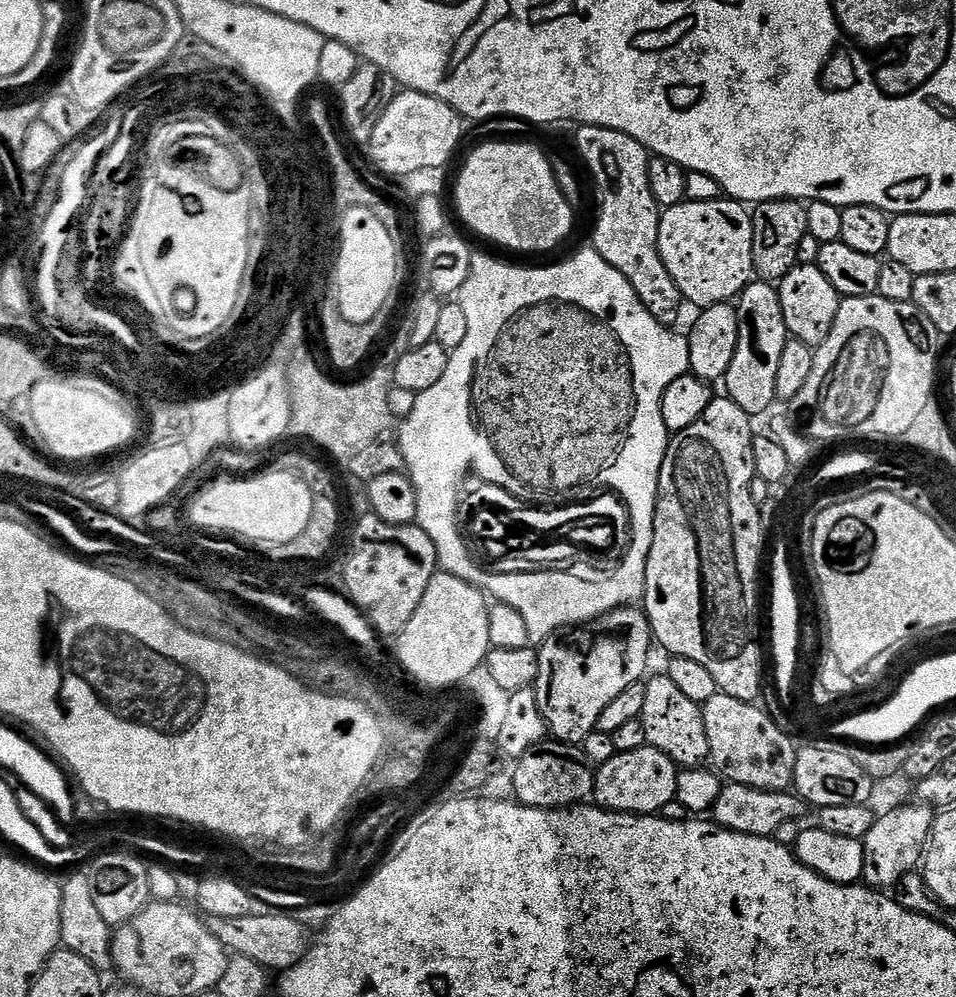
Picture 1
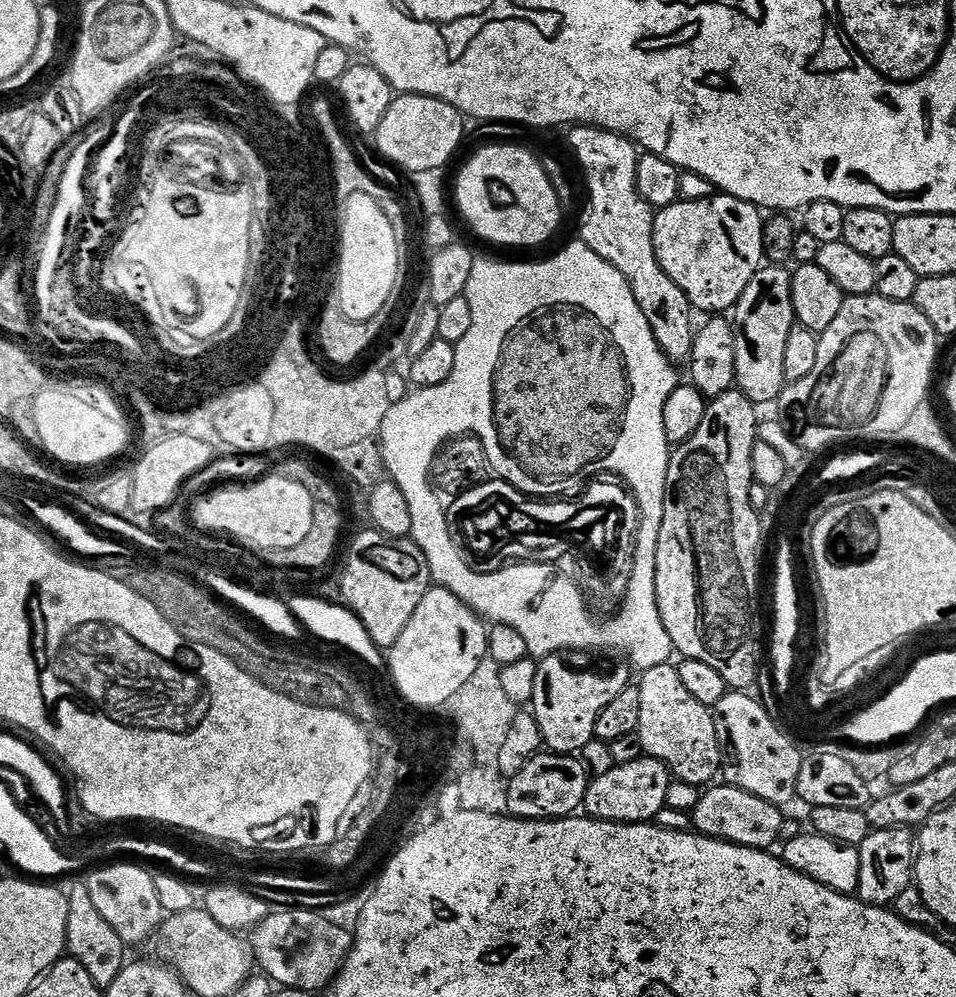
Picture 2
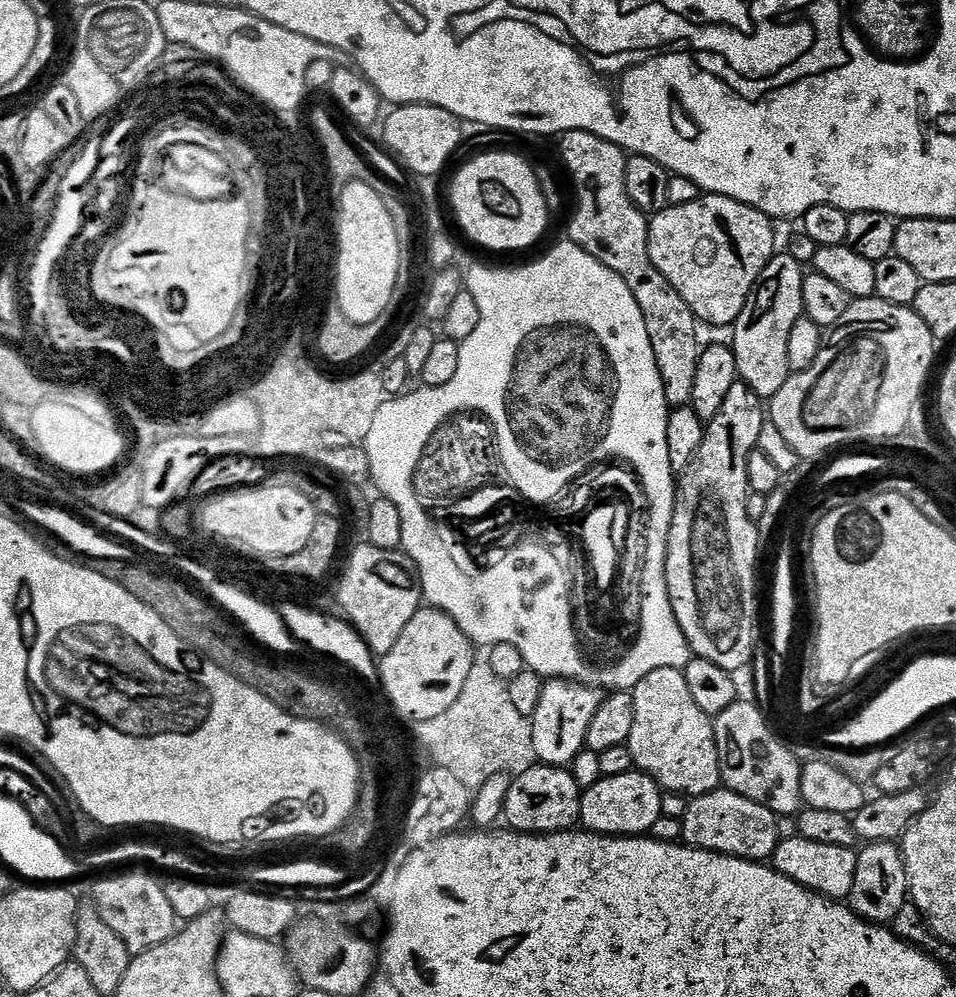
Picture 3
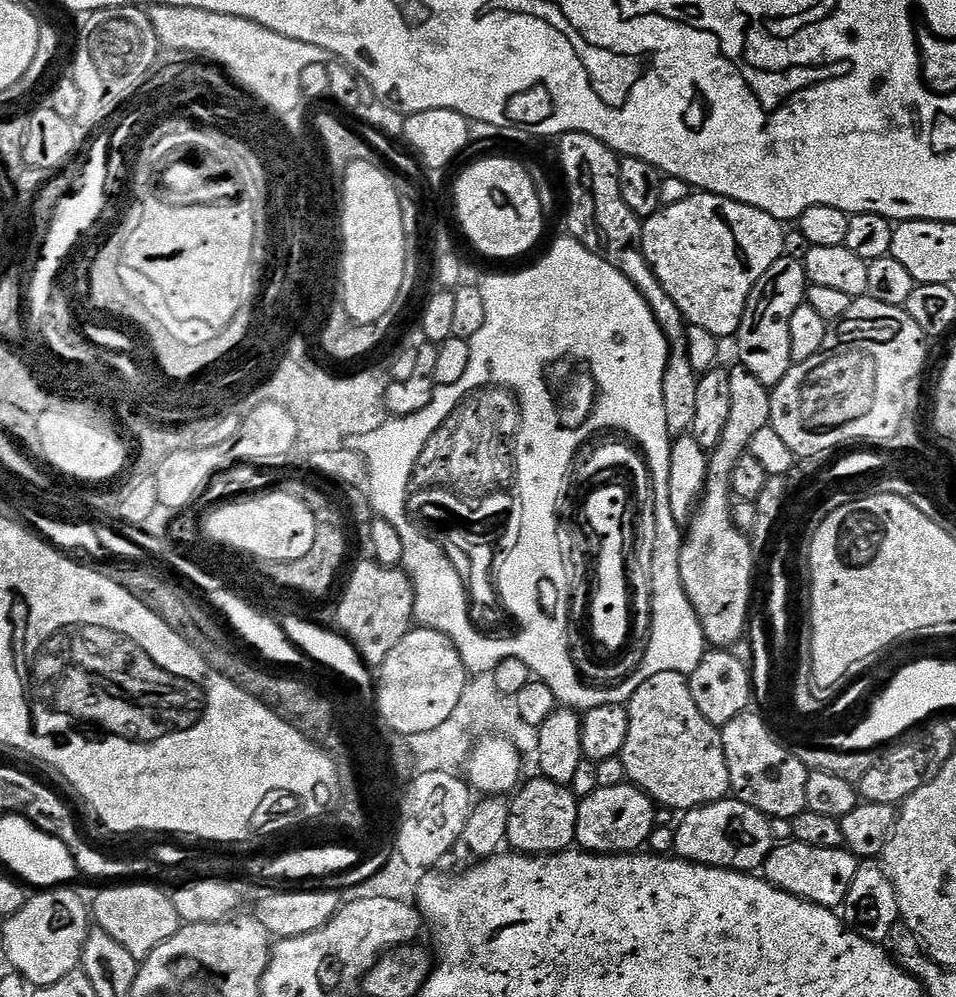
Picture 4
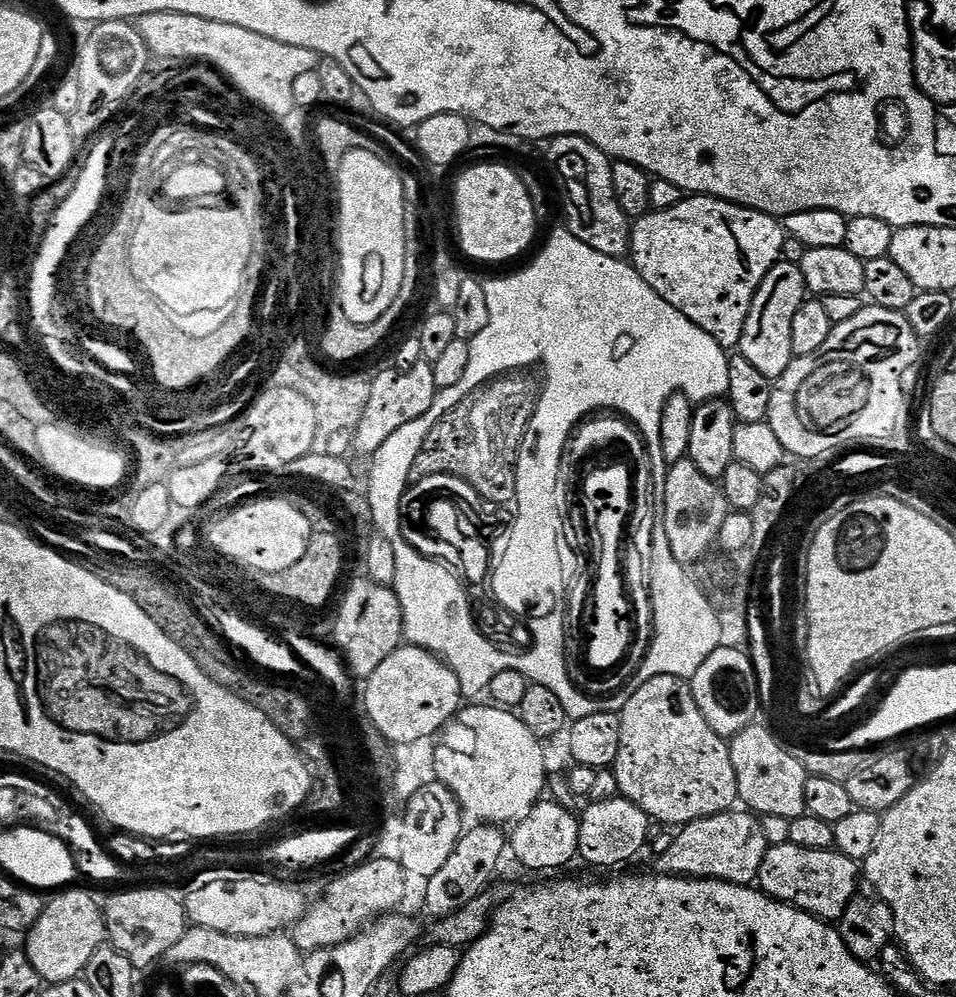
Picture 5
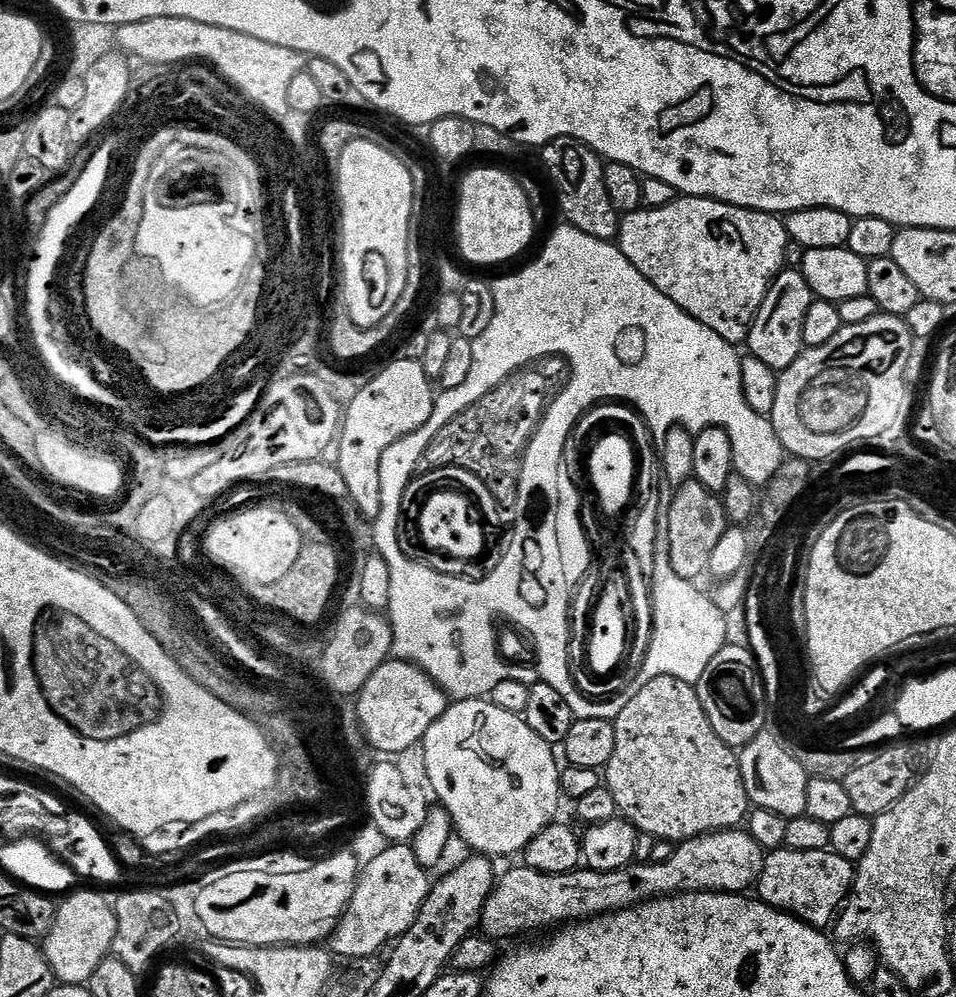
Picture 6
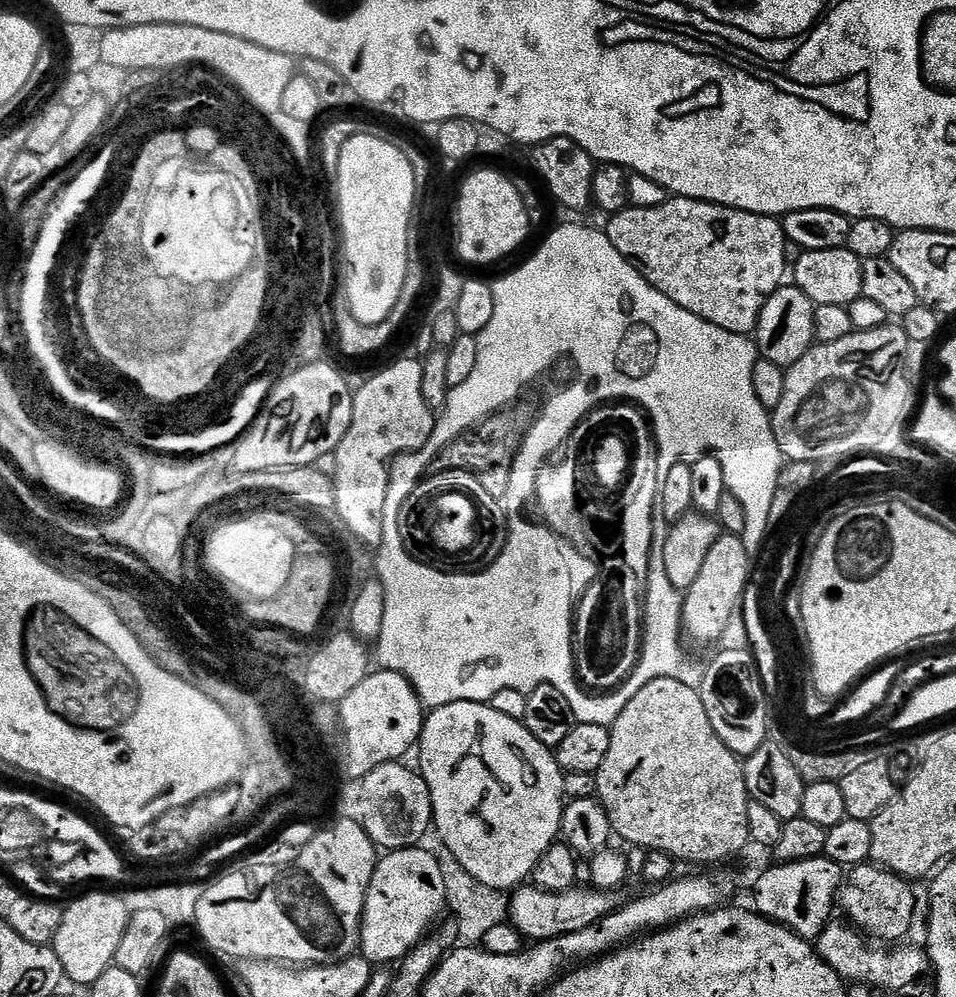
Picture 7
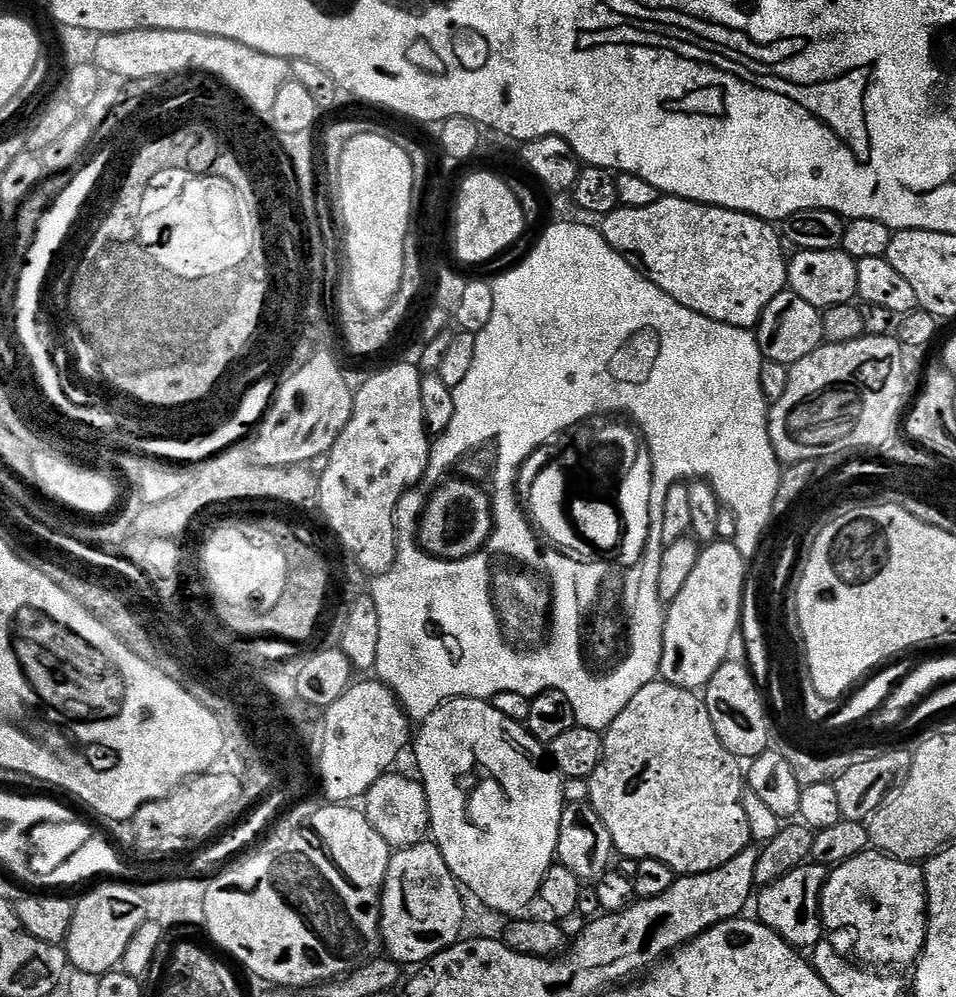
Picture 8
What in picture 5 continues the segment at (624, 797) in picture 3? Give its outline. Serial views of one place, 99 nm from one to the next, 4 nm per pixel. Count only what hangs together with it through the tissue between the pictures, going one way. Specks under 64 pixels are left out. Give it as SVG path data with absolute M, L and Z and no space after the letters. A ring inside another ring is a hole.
M618 795L609 800L592 800L589 808L579 813L580 833L578 846L580 847L579 859L593 864L596 868L616 868L627 860L632 860L640 851L645 851L649 843L647 830L650 818L634 802L625 800Z

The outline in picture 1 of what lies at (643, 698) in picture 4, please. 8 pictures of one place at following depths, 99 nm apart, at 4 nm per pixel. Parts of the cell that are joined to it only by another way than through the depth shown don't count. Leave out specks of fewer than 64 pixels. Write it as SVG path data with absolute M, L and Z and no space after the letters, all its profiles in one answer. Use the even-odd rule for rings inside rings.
M666 674L650 680L644 684L646 703L642 705L639 718L646 730L648 744L662 750L662 754L669 756L681 769L701 767L709 759L703 707L690 702L690 698L686 698Z

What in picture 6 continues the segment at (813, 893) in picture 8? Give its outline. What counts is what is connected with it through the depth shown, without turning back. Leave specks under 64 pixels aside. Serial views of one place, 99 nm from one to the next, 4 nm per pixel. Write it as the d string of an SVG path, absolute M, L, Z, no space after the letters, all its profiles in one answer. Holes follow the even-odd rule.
M779 848L777 852L767 853L764 857L762 874L758 881L758 896L771 908L777 908L779 912L788 912L791 916L797 916L804 920L812 928L827 929L835 921L842 905L848 899L848 893L853 891L856 870L853 861L842 858L837 852L822 850L790 850Z

